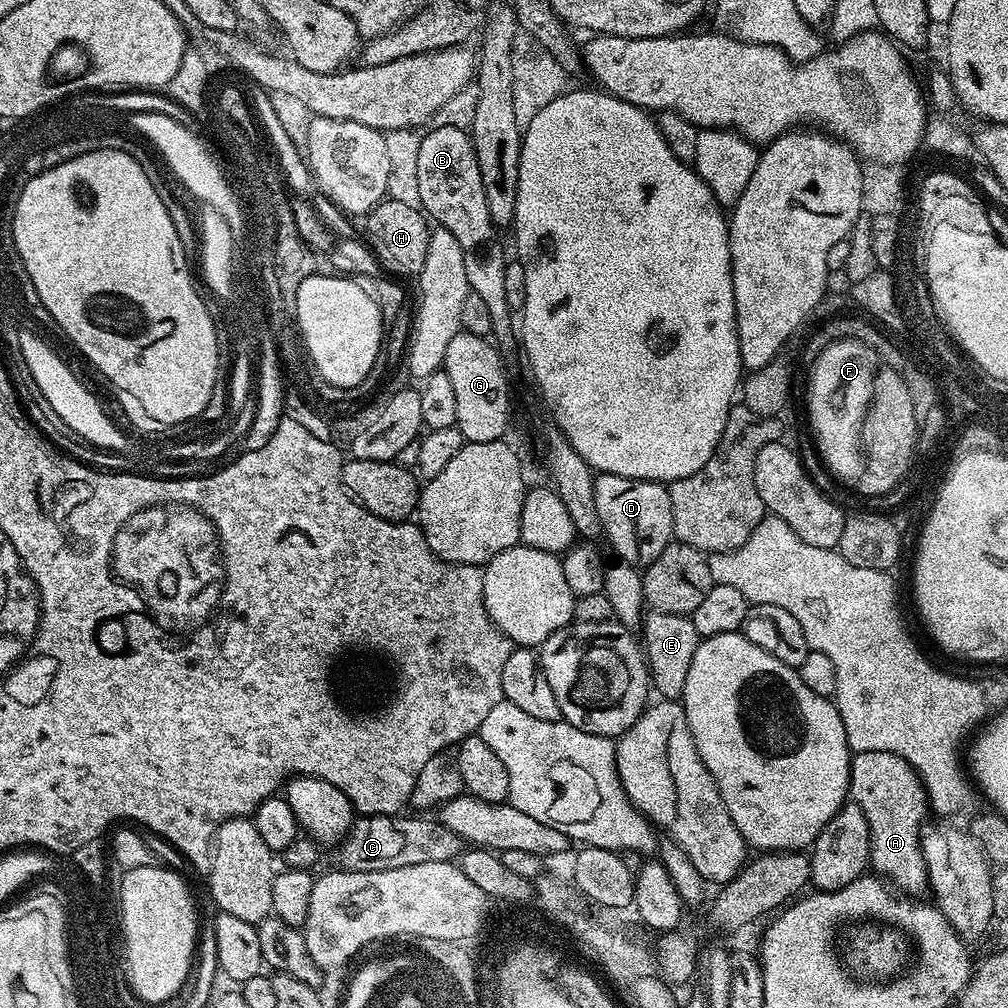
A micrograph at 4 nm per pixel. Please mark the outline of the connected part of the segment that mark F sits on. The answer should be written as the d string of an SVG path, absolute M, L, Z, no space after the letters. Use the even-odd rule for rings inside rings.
M845 338L825 347L813 364L808 414L818 452L832 473L853 481L863 472L861 426L872 396L873 378L880 366L879 355L871 345Z

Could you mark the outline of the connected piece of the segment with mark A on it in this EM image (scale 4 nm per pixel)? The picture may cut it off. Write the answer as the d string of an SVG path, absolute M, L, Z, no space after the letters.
M866 750L852 756L848 791L851 799L862 810L862 814L866 814L866 822L870 830L871 871L887 878L892 887L899 891L913 898L923 897L923 892L929 891L929 883L920 839L926 824L924 815L929 815L930 805L924 783L920 781L920 775L898 754L886 754L882 750Z

